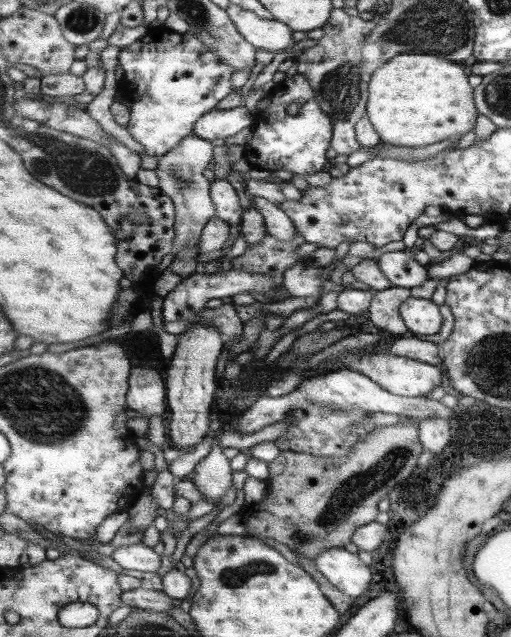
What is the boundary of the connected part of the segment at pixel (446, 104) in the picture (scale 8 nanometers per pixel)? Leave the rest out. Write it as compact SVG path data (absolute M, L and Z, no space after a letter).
M401 54L387 62L372 79L368 115L380 132L383 144L397 147L423 148L448 139L458 139L477 126L480 110L476 103L476 88L469 82L463 64L439 58L435 54Z

